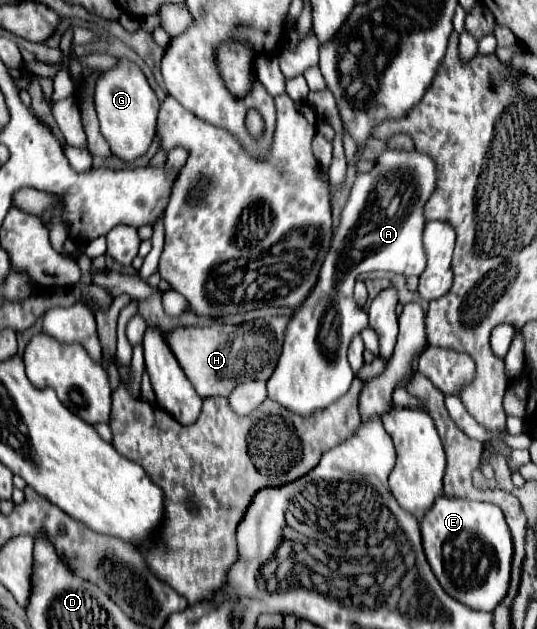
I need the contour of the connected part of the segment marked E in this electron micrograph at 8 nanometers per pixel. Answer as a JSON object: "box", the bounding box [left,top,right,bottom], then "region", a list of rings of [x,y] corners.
{"box":[420,495,514,611],"region":[[[440,495],[424,513],[420,529],[424,553],[444,591],[470,609],[494,611],[508,593],[514,555],[512,535],[502,509],[494,503]]]}

